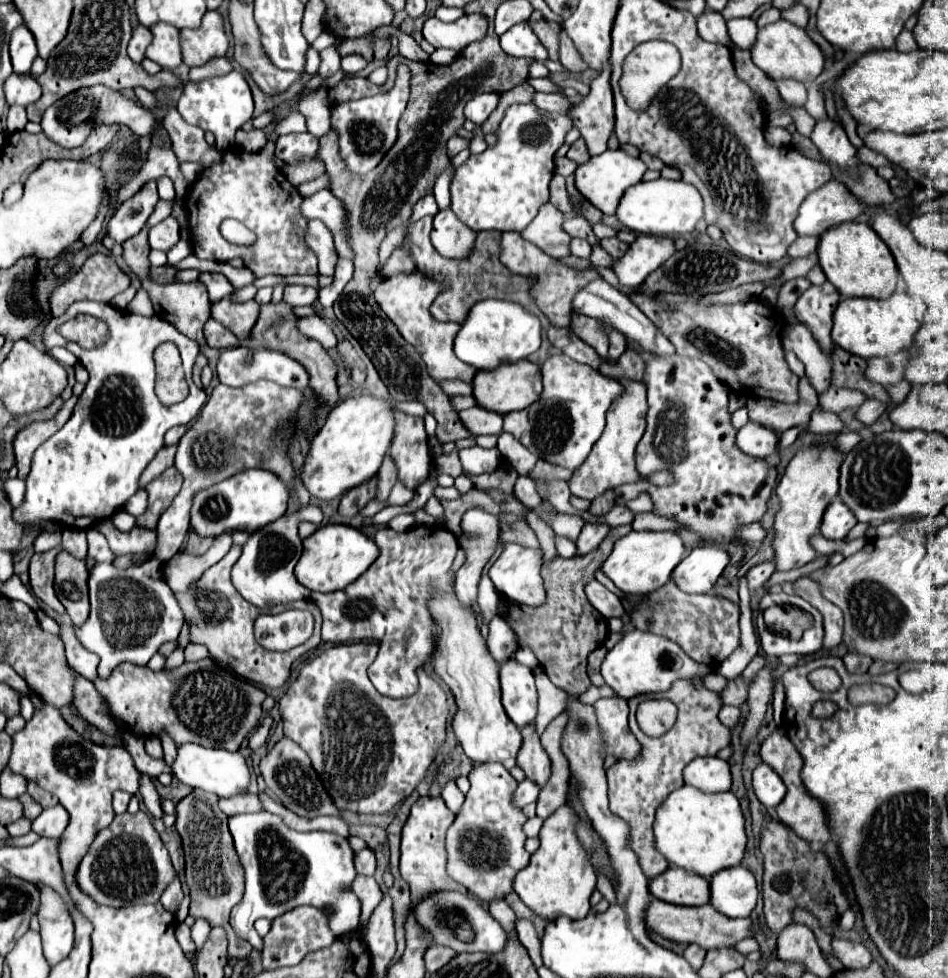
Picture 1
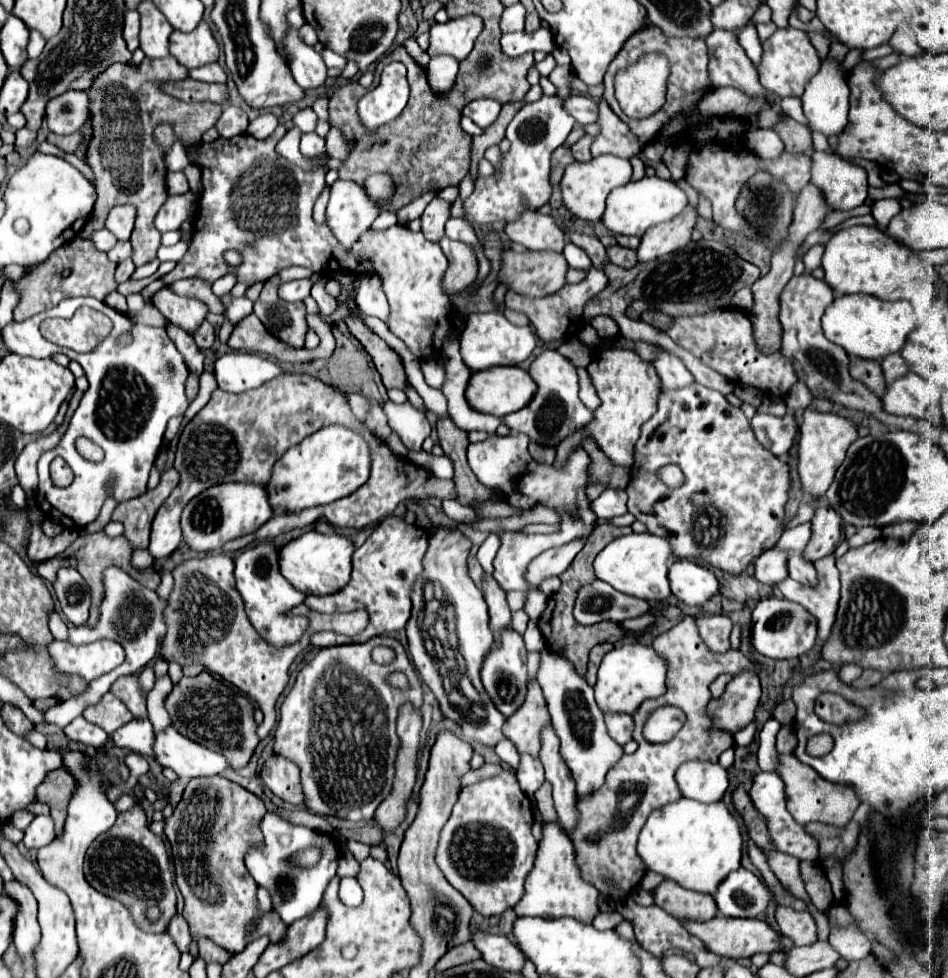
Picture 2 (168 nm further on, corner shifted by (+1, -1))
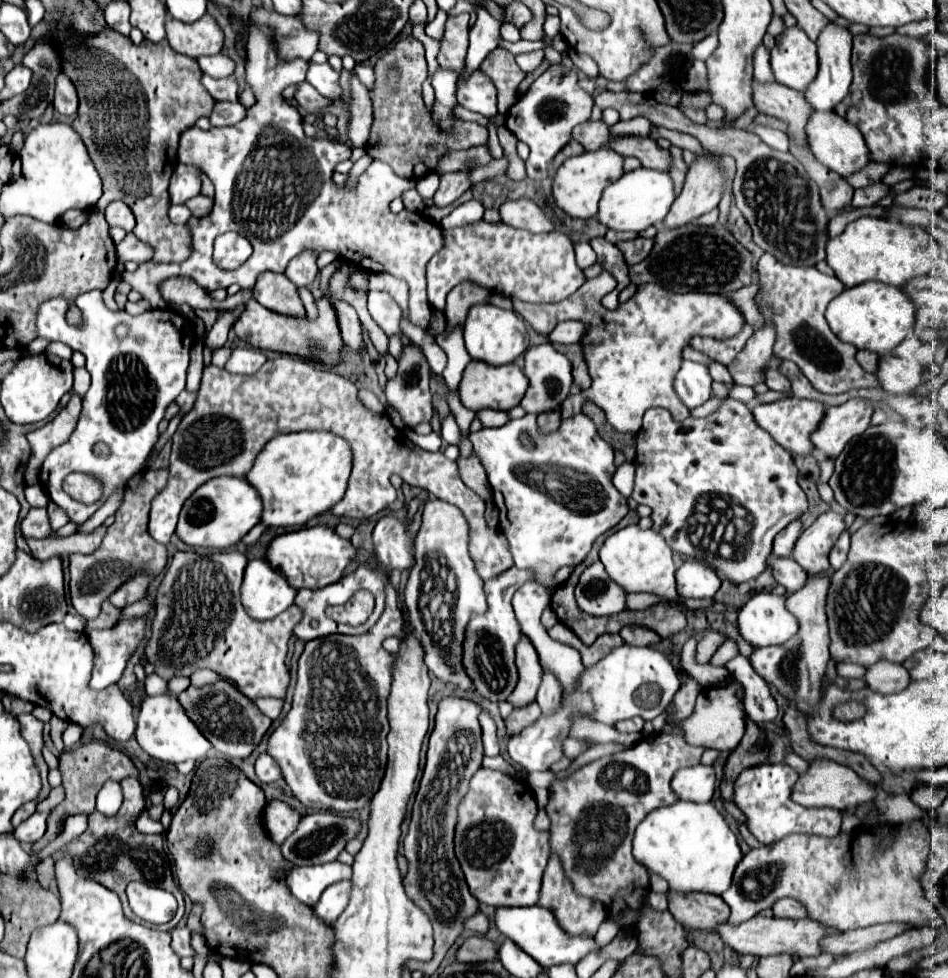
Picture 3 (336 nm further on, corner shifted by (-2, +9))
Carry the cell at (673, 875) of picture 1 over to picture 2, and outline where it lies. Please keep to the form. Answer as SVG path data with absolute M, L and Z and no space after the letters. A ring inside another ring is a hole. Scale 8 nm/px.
M665 880L655 892L653 892L655 904L667 914L683 920L693 920L693 922L705 922L711 916L717 916L717 906L713 896L683 890L679 884Z

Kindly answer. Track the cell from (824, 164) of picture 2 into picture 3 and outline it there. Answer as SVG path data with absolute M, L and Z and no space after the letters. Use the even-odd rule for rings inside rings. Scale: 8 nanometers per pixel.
M814 112L806 124L806 134L814 158L826 168L840 174L842 178L848 178L850 174L870 164L870 150L866 148L860 130L844 118L840 118L836 112Z

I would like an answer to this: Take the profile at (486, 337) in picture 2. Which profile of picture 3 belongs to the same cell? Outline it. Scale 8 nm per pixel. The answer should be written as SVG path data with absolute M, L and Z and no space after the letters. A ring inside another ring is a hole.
M490 303L474 304L467 314L464 322L464 340L466 350L474 360L482 360L492 366L502 366L514 362L522 352L528 348L528 330L522 316L518 318L516 312L500 310Z

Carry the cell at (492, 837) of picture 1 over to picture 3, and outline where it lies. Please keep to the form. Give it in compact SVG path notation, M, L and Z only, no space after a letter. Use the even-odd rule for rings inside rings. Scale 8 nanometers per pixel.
M480 768L476 776L470 780L468 794L462 798L458 806L458 822L454 830L454 854L460 862L464 878L468 882L470 894L484 904L490 906L534 906L538 902L540 880L550 856L550 836L548 832L540 832L534 826L534 818L538 814L536 804L526 802L528 784L496 772L488 768Z

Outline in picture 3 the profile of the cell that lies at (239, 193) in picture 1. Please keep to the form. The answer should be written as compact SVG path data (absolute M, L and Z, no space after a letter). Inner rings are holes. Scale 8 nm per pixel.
M254 24L254 26L250 28L246 50L248 50L246 80L248 80L248 84L254 88L254 94L256 94L256 98L258 98L258 102L248 110L246 118L244 118L242 122L234 124L234 126L224 126L224 128L200 130L198 126L192 126L192 128L188 128L188 130L180 136L178 162L182 162L182 164L192 164L192 166L200 168L200 170L212 180L212 184L214 184L214 188L216 188L216 194L214 194L214 208L212 208L212 212L210 212L208 216L204 216L204 218L190 218L190 220L188 220L188 228L190 228L190 234L192 234L192 256L190 256L186 262L182 262L182 264L174 264L174 262L172 262L172 264L144 262L144 264L140 264L140 268L138 268L136 272L126 272L126 270L124 270L124 272L122 272L122 282L128 282L134 290L138 290L142 296L146 296L146 298L150 300L152 308L168 308L166 300L162 300L162 294L158 292L158 284L162 284L162 280L168 280L170 276L188 276L188 278L194 278L200 286L208 288L210 292L212 292L212 290L218 290L218 288L228 288L230 284L240 284L240 288L252 288L254 282L256 282L256 278L258 278L262 272L266 272L266 270L272 270L272 272L284 272L286 266L288 266L288 262L290 262L294 256L302 254L304 250L312 250L312 252L318 252L318 254L324 252L324 250L330 250L330 252L334 252L338 258L342 258L342 260L346 260L346 262L352 262L354 266L360 266L360 268L366 270L366 272L388 272L388 274L396 276L396 278L408 282L408 286L410 286L408 320L410 320L414 326L418 326L418 328L422 328L422 330L428 330L428 328L430 328L430 318L432 318L432 308L430 308L430 302L428 302L428 298L426 298L426 264L430 262L430 258L434 256L434 252L440 252L440 250L442 250L442 244L444 244L444 240L442 240L442 230L440 230L440 226L436 226L436 224L430 222L430 220L418 220L418 214L414 212L402 210L399 214L395 214L390 210L390 202L392 202L392 198L398 196L400 192L408 190L408 188L414 188L414 186L416 186L416 180L400 178L400 176L398 176L388 164L374 160L370 166L366 168L364 173L362 173L362 176L358 178L358 186L356 186L354 192L346 192L344 188L336 188L334 182L332 182L332 172L334 172L336 162L330 162L330 160L320 158L320 160L314 160L314 164L310 166L310 152L318 152L318 154L320 154L320 150L330 150L330 142L336 142L336 140L330 140L330 138L314 138L314 140L312 140L312 138L306 138L306 134L304 134L304 130L302 130L302 120L300 120L298 110L296 110L294 106L290 106L290 104L282 98L282 90L284 90L286 86L290 86L290 84L298 84L298 82L302 82L302 80L306 78L308 62L302 60L302 58L294 58L294 60L288 60L288 62L286 62L286 60L280 60L280 58L278 58L278 50L276 50L276 40L274 40L274 28L272 28L272 26L266 26L266 24ZM228 230L238 230L240 234L244 234L244 238L248 238L250 244L252 244L252 248L254 248L252 256L250 256L240 268L236 268L234 272L222 272L222 268L218 268L218 266L214 264L214 260L212 260L212 244L214 244L214 238L220 236L220 234L224 234L224 232L228 232Z

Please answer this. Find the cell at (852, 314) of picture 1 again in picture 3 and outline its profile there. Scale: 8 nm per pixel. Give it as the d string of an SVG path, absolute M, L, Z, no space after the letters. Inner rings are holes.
M872 280L838 294L826 308L826 320L830 330L842 342L856 346L858 350L870 350L884 356L914 330L916 308L912 300L906 300L906 292L902 292L902 288Z

